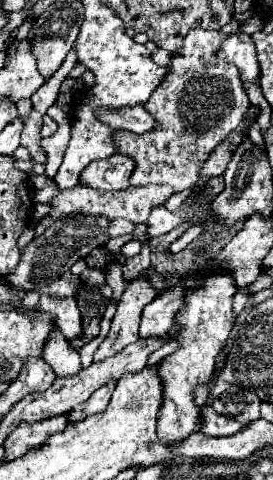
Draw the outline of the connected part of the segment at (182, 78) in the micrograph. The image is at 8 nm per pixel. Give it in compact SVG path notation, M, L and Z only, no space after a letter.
M191 29L183 37L183 47L171 55L167 77L143 105L155 119L155 129L147 133L131 133L119 129L113 133L117 153L127 155L135 161L131 173L131 187L145 185L169 185L175 193L193 189L203 163L209 159L213 149L221 145L243 121L243 115L251 107L247 93L239 81L239 71L227 61L215 57L219 41L225 33Z

